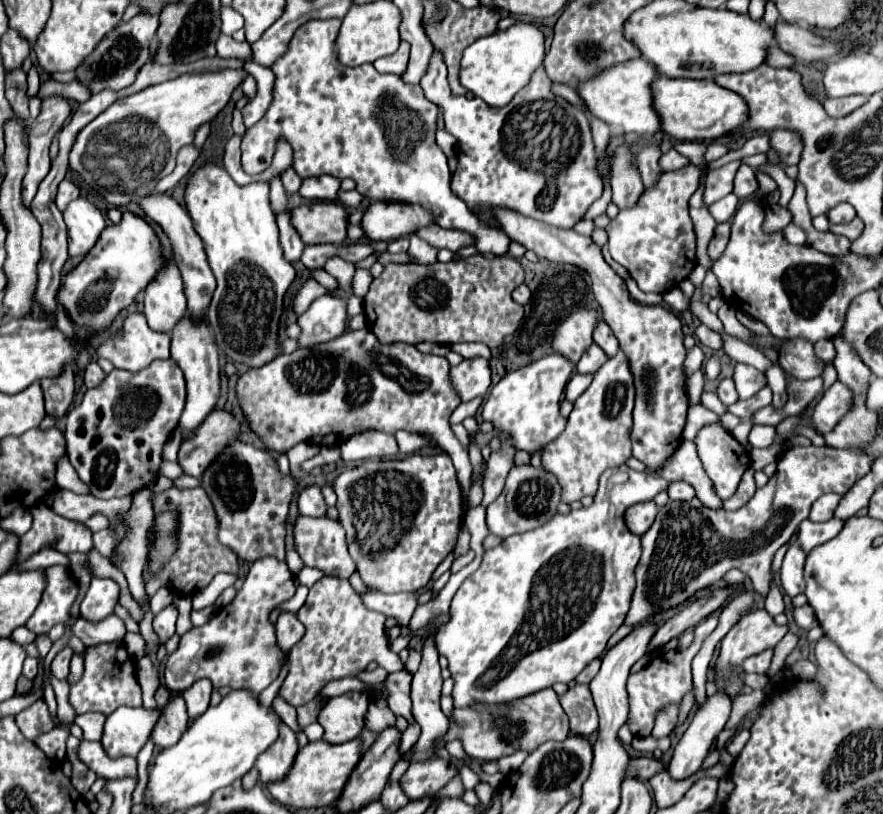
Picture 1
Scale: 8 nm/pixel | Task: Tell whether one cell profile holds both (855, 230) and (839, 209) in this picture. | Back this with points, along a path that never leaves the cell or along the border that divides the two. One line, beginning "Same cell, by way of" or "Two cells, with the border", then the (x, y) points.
Two cells, with the border (831, 223), (848, 223), (851, 222), (855, 217), (857, 217)

